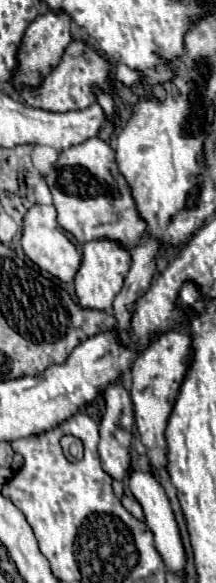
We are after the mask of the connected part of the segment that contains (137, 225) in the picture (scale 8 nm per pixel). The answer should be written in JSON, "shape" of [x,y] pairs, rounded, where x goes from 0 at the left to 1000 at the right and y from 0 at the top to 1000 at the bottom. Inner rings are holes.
{"shape":[[[421,235],[375,249],[319,252],[255,280],[255,293],[208,307],[245,331],[245,352],[282,389],[329,400],[366,420],[440,410],[495,410],[551,413],[606,431],[662,407],[681,407],[681,379],[644,372],[597,317],[532,280],[532,256],[495,242]]]}

